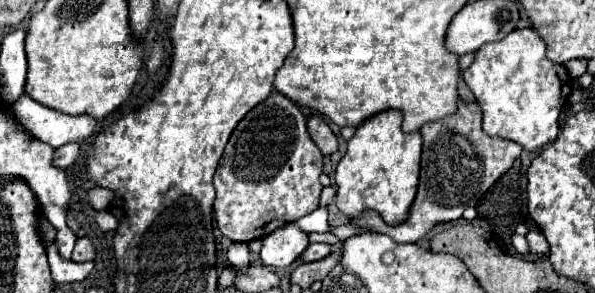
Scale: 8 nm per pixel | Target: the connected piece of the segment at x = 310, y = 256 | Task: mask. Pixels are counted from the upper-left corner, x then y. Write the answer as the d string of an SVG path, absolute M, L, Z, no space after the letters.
M309 244L303 254L299 256L301 262L315 262L315 260L323 260L327 254L331 252L331 246L329 244Z

